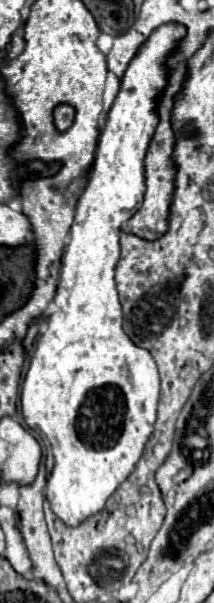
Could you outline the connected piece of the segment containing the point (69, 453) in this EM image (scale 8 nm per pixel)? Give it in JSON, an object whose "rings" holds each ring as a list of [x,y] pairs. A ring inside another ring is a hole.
{"rings":[[[166,23],[166,25],[160,25],[158,29],[152,31],[152,35],[140,45],[138,53],[132,57],[132,61],[128,63],[128,69],[126,73],[122,75],[120,79],[120,89],[118,89],[118,95],[106,115],[106,123],[104,123],[104,129],[100,133],[100,139],[98,139],[98,147],[96,147],[96,159],[94,159],[94,167],[92,167],[92,175],[88,177],[88,183],[86,183],[86,189],[82,191],[80,199],[78,199],[78,205],[76,205],[76,215],[74,215],[74,223],[72,223],[72,229],[70,229],[70,243],[68,243],[68,249],[64,253],[64,261],[62,261],[62,269],[60,269],[60,283],[58,283],[58,291],[56,291],[56,297],[54,297],[54,303],[52,303],[52,311],[48,313],[48,327],[46,331],[38,337],[36,341],[36,351],[30,359],[30,367],[28,367],[28,373],[24,377],[22,382],[22,388],[20,392],[20,401],[22,415],[24,415],[24,421],[30,429],[34,429],[40,437],[42,437],[42,443],[46,445],[46,469],[48,469],[48,483],[46,483],[46,497],[52,505],[52,511],[70,527],[76,527],[80,525],[84,519],[92,517],[94,513],[98,513],[106,499],[116,491],[116,487],[128,479],[128,475],[134,471],[138,459],[142,457],[142,451],[144,451],[144,445],[154,429],[154,421],[156,421],[156,407],[158,407],[158,391],[160,391],[160,377],[158,377],[158,369],[156,369],[156,363],[152,359],[152,355],[134,345],[132,339],[124,333],[122,329],[122,305],[120,305],[120,299],[118,299],[118,291],[116,291],[116,281],[114,281],[114,269],[116,269],[116,263],[118,263],[118,257],[120,257],[120,227],[124,221],[128,221],[142,205],[142,195],[146,191],[146,183],[144,183],[144,157],[146,157],[146,149],[150,145],[150,139],[154,135],[154,129],[158,125],[158,113],[156,113],[156,107],[158,107],[158,97],[162,95],[162,89],[166,89],[166,81],[168,81],[168,67],[166,67],[166,59],[174,55],[176,47],[178,47],[178,41],[182,41],[182,37],[186,35],[186,29],[182,29],[182,25],[174,25],[174,23]]]}

